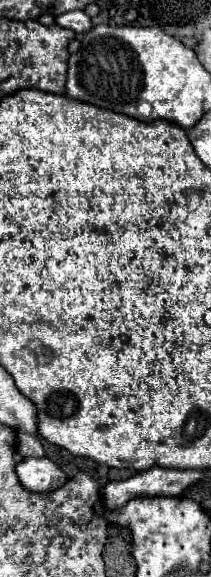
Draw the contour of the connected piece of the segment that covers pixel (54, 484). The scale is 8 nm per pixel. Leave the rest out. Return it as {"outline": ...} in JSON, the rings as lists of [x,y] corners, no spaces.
{"outline":[[[26,458],[16,466],[16,474],[24,488],[30,492],[58,490],[68,482],[66,472],[62,472],[48,458]]]}

